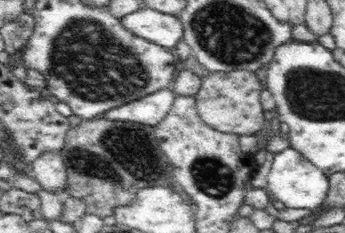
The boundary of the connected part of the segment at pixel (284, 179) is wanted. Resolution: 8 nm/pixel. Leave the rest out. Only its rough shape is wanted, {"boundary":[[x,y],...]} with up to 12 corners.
{"boundary":[[288,147],[267,192],[285,207],[321,207],[328,176]]}

